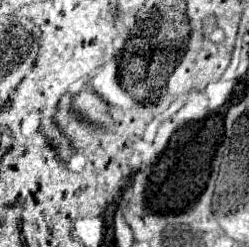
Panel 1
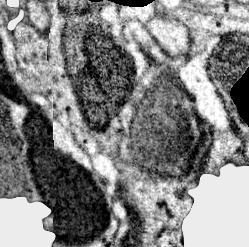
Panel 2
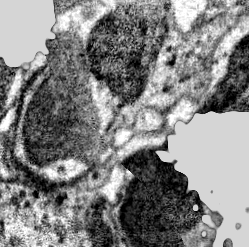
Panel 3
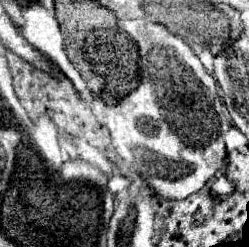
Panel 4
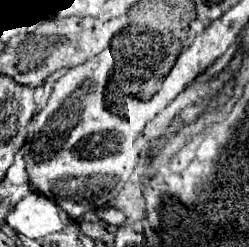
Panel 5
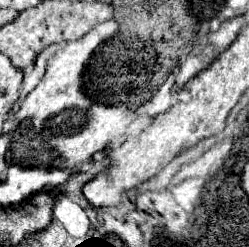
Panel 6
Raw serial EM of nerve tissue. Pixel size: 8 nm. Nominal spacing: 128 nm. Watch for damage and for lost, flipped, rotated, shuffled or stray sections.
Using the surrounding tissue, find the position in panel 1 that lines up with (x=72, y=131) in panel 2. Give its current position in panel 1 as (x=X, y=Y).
(x=175, y=118)

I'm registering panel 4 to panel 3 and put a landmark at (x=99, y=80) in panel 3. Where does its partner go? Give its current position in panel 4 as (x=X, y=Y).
(x=126, y=94)

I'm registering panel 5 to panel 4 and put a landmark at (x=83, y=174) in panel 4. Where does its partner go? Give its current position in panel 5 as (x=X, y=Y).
(x=174, y=168)

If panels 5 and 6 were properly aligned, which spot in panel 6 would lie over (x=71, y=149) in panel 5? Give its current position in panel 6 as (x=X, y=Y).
(x=61, y=125)

